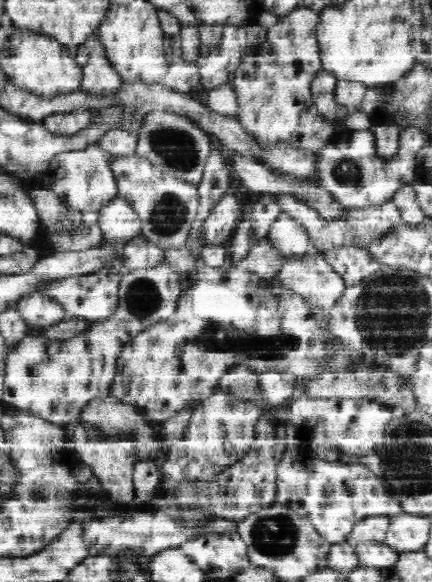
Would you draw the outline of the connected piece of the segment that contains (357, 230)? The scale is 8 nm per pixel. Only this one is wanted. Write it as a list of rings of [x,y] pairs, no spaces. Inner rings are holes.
[[[257,191],[257,194],[260,198],[271,198],[279,206],[280,211],[285,212],[295,219],[295,221],[302,223],[306,227],[310,237],[316,238],[321,251],[323,249],[329,249],[329,247],[337,247],[337,245],[349,243],[349,241],[352,241],[355,245],[362,245],[365,249],[365,243],[367,241],[383,235],[383,233],[389,233],[393,227],[396,227],[402,222],[401,210],[391,199],[387,199],[385,203],[379,203],[379,205],[373,205],[363,209],[353,208],[348,218],[343,218],[336,222],[327,222],[321,218],[316,210],[305,201],[297,198],[294,194],[283,191]]]

